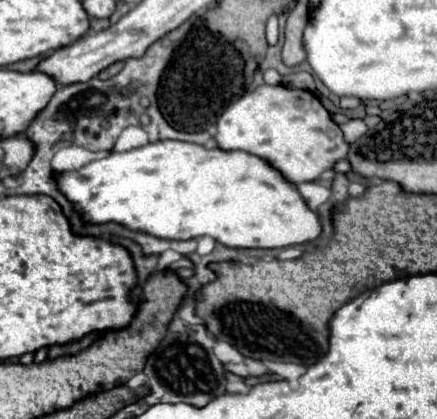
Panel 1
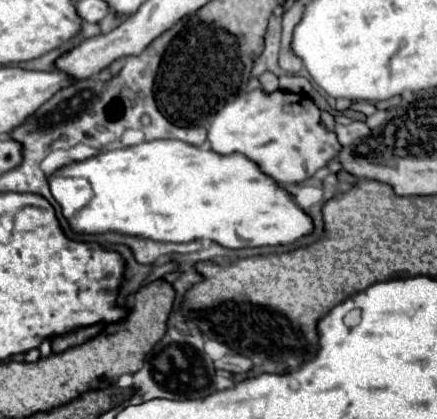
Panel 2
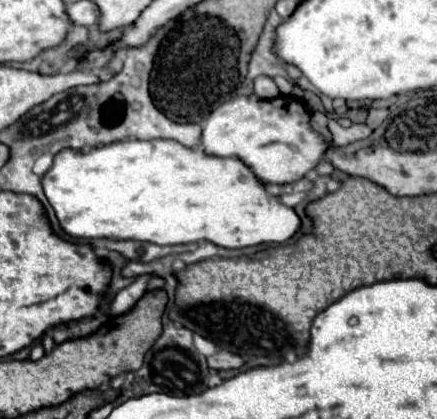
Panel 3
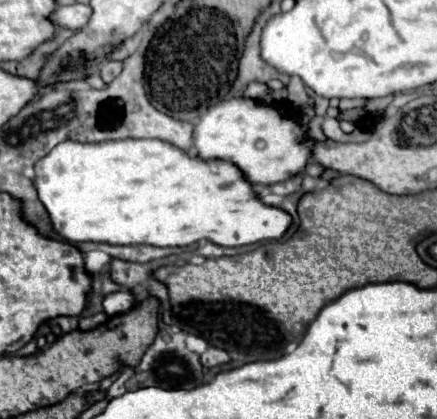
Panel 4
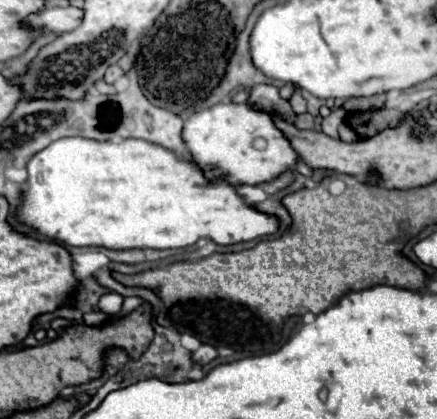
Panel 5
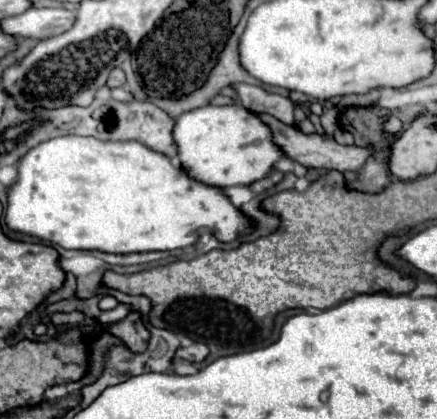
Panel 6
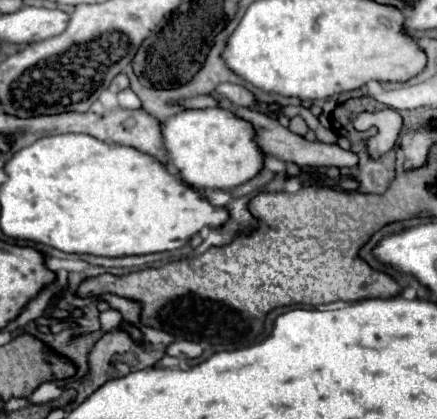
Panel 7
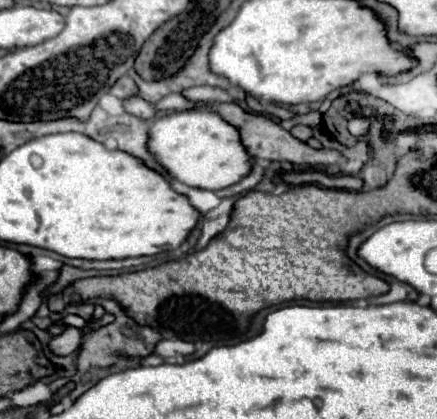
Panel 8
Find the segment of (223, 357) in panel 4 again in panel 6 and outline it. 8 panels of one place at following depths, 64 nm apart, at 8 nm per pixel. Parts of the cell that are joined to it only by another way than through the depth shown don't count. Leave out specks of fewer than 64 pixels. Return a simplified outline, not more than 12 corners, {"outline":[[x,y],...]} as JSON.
{"outline":[[206,344],[180,348],[176,354],[188,362],[204,362]]}

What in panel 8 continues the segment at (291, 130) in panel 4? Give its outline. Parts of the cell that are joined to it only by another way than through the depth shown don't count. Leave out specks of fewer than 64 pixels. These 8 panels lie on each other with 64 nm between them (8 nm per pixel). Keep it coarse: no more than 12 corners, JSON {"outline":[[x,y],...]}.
{"outline":[[208,110],[154,120],[172,178],[222,190],[252,172],[236,128]]}

